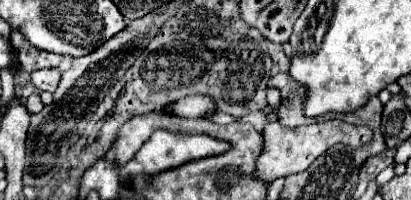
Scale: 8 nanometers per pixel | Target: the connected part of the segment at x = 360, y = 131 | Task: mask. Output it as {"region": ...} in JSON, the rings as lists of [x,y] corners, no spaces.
{"region":[[[339,119],[316,122],[310,126],[298,126],[298,128],[286,128],[280,122],[270,122],[270,124],[266,124],[262,136],[264,136],[264,142],[262,142],[262,152],[256,160],[256,170],[254,170],[256,176],[254,178],[264,184],[270,184],[276,178],[304,172],[318,156],[322,156],[334,144],[345,144],[352,148],[368,144],[372,140],[372,130],[366,126],[346,124]]]}

